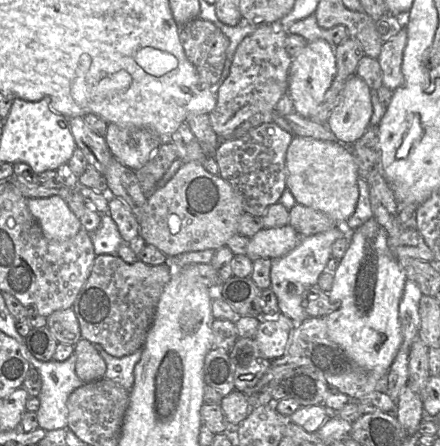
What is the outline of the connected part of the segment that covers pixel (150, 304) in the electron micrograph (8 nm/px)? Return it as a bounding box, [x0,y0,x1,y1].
[72,254,171,358]

